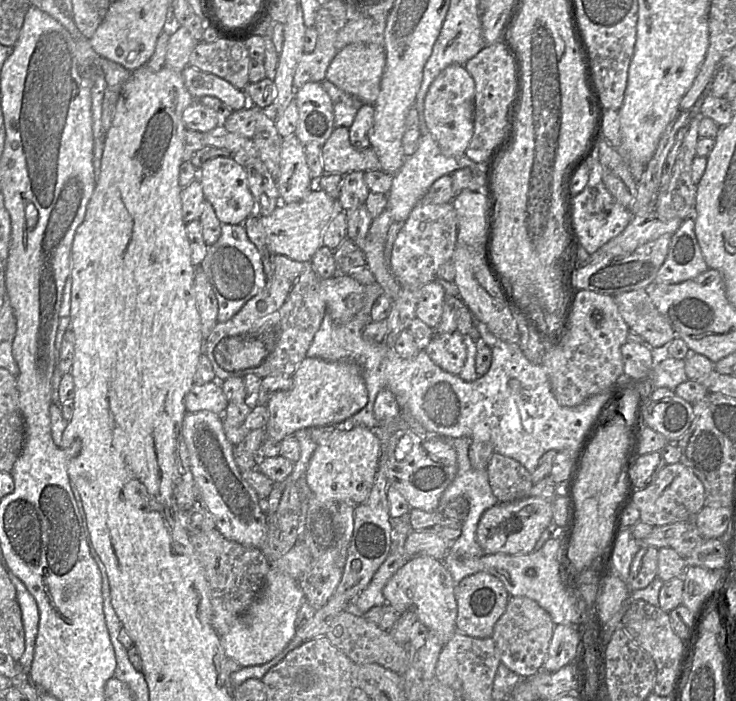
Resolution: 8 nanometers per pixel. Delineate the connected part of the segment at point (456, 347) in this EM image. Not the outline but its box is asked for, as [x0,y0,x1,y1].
[424,331,467,375]

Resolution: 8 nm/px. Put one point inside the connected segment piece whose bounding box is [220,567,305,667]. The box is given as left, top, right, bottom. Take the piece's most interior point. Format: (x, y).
(269, 624)

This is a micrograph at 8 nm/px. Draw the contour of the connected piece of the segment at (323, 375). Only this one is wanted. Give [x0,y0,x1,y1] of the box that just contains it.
[265,357,367,442]

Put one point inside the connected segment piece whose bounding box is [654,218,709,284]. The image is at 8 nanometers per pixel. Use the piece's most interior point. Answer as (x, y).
(684, 261)

